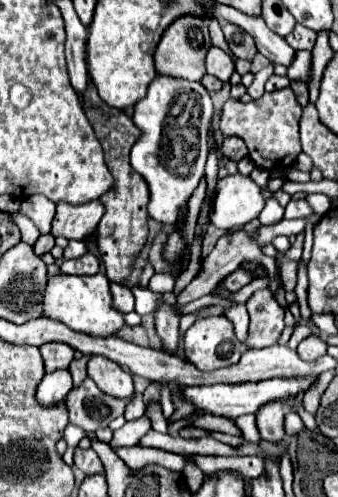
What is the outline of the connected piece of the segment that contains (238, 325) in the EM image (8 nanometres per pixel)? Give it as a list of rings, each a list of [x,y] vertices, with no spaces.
[[[235,304],[235,306],[226,310],[224,315],[233,322],[233,328],[235,328],[235,336],[237,336],[237,340],[239,340],[241,344],[245,344],[245,342],[247,342],[250,322],[245,304]]]

